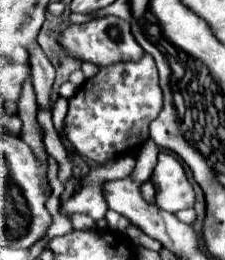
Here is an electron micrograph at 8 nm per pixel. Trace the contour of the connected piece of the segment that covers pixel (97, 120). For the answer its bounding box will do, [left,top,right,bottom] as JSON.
[65,54,163,164]

